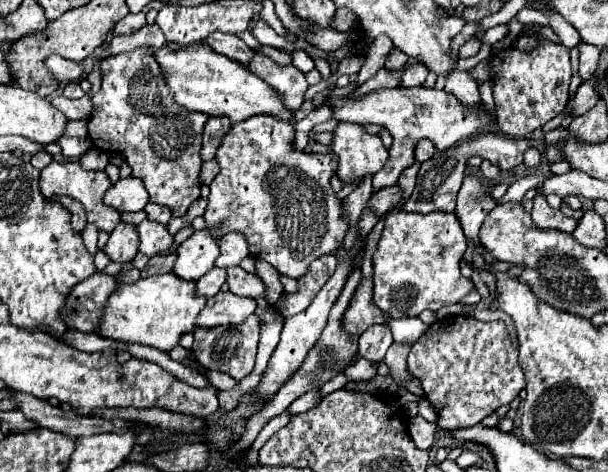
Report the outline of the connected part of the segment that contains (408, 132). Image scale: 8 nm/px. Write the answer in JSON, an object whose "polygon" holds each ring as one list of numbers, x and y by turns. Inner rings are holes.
{"polygon":[[391,88,391,90,377,90,367,96,361,96,357,100,353,98,335,98,327,100,329,106,335,110,335,118,343,122,373,122,385,126,391,136,393,144,389,148,389,162,385,164,385,170,381,170,377,176,373,176,373,190,381,190,385,186,393,186,401,174,403,168,411,166,415,162,413,146,421,138,429,138,437,150,445,152,457,142,465,142,471,136,483,132,493,122,493,114,487,112,485,104,479,106,465,106,453,98,453,94,437,88]]}

